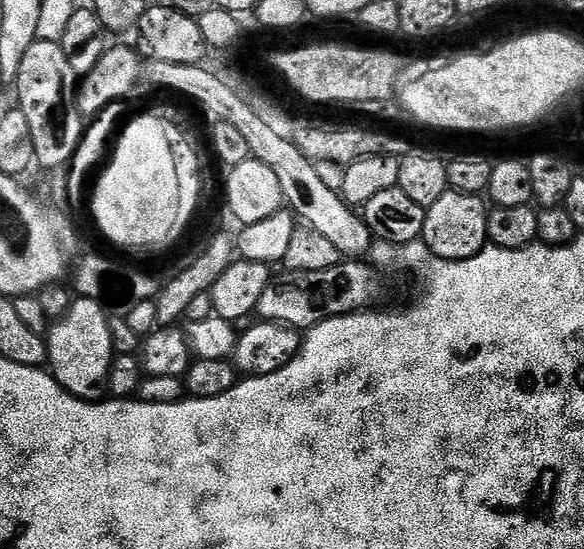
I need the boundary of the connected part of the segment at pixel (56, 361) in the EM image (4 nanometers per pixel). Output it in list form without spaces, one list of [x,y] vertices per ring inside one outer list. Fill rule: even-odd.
[[[76,297],[69,312],[58,319],[45,335],[49,373],[73,396],[84,398],[86,402],[100,401],[107,394],[109,368],[116,356],[113,336],[110,335],[108,311],[103,311],[104,303],[98,298]]]

